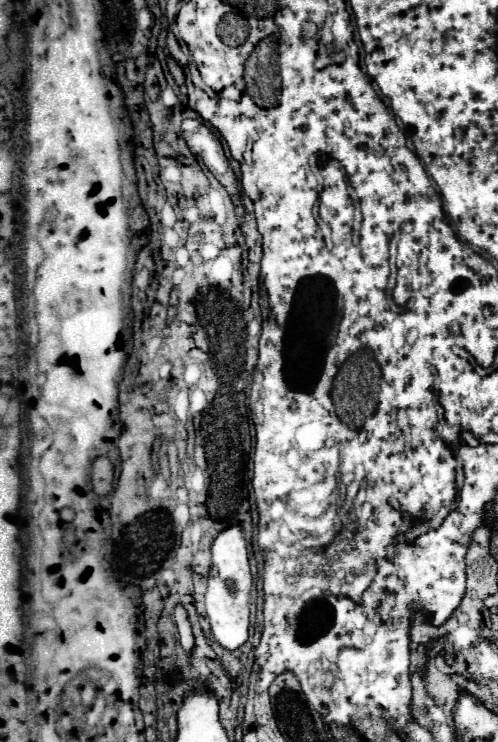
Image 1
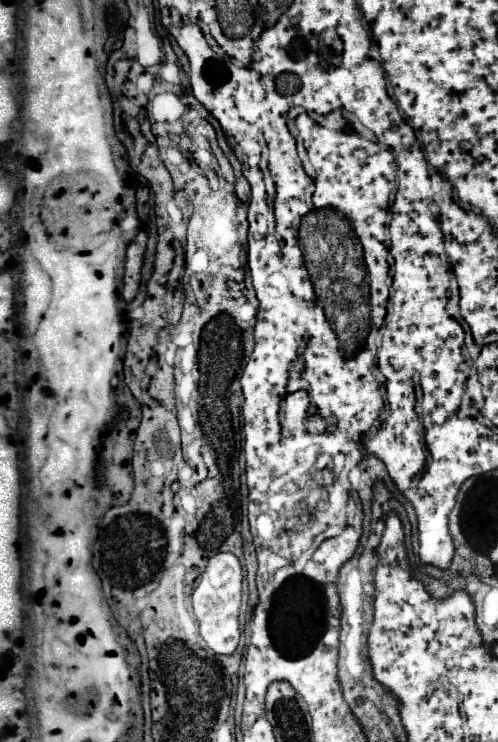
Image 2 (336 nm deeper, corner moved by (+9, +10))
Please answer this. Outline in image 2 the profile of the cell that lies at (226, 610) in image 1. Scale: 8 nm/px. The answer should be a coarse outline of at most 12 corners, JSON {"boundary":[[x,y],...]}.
{"boundary":[[215,554],[193,608],[215,654],[239,644],[243,570]]}

